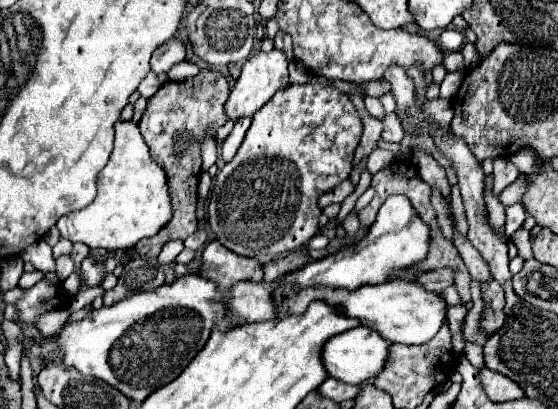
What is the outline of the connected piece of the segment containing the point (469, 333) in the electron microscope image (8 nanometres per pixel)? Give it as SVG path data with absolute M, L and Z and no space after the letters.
M472 281L470 285L470 292L472 295L473 307L468 311L465 317L465 327L463 331L464 338L481 346L484 346L488 337L480 328L481 314L483 312L484 304L481 296L480 284Z

